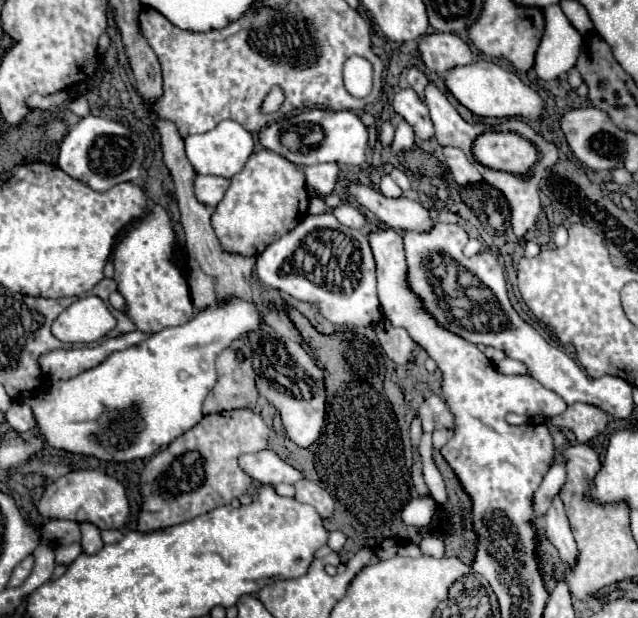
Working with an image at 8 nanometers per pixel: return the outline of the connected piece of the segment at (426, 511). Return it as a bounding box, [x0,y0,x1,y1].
[402,498,436,528]

